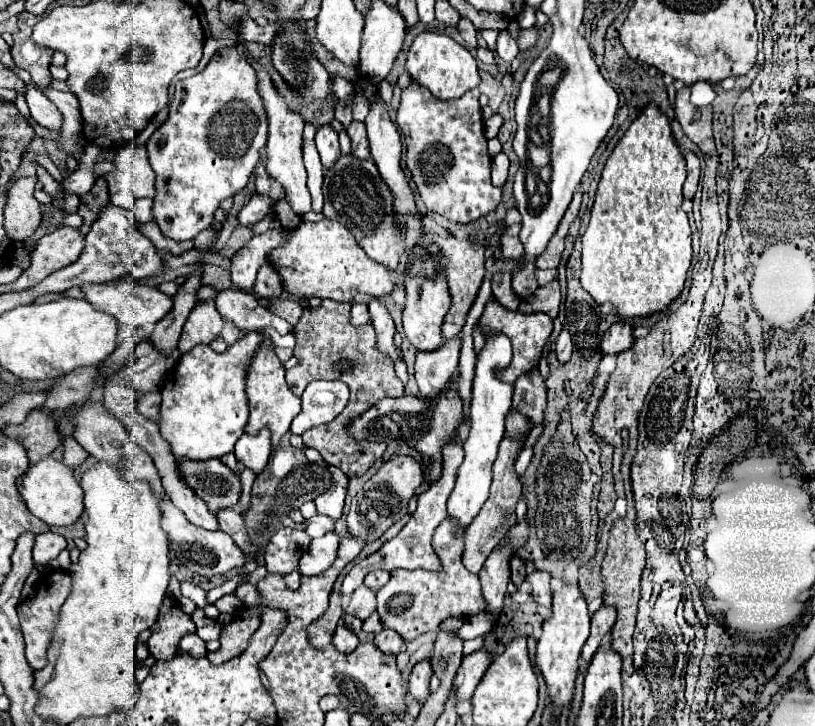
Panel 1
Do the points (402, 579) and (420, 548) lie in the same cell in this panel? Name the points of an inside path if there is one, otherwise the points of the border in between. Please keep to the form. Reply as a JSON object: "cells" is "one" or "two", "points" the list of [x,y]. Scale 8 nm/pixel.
{"cells":"two","points":[[391,572],[398,569],[414,570],[423,568],[426,568],[428,571],[439,571],[439,559],[432,547],[431,540],[438,525],[447,518]]}

